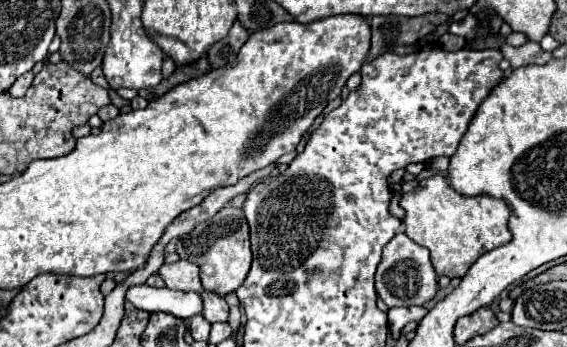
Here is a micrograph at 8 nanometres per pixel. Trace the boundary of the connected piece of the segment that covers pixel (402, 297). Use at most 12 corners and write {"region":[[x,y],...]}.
{"region":[[402,230],[384,246],[376,292],[388,308],[438,292],[430,252]]}

